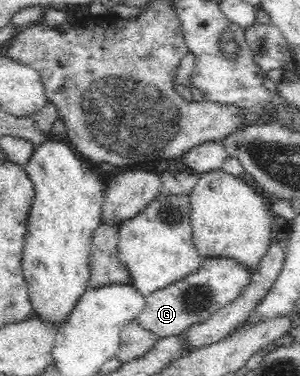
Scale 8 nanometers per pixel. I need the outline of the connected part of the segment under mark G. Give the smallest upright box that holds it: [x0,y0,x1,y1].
[136,257,253,338]

